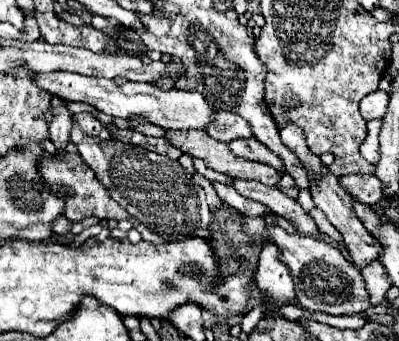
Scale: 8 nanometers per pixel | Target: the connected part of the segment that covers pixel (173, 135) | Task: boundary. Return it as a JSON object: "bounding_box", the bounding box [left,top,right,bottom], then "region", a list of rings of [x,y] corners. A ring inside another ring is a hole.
{"bounding_box":[164,130,280,186],"region":[[[164,130],[164,138],[192,158],[202,158],[204,164],[216,172],[228,174],[240,180],[258,180],[266,186],[276,186],[280,174],[266,164],[238,158],[230,152],[228,144],[210,138],[204,130]]]}

